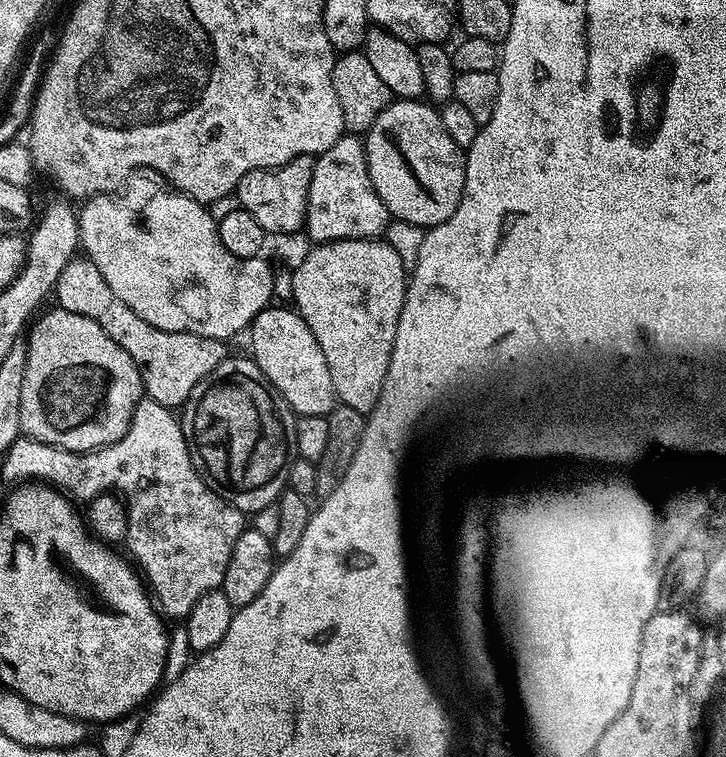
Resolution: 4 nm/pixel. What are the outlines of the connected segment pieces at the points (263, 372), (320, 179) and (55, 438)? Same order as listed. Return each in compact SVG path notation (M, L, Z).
M267 306L261 309L251 321L251 359L255 360L257 366L260 367L260 375L270 385L271 391L281 401L284 399L293 408L293 413L296 416L327 416L334 407L334 397L332 395L330 372L326 370L326 358L322 358L322 350L318 346L314 334L310 334L310 330L299 312L291 307L288 307L289 309L274 307Z
M345 134L330 150L315 157L310 178L308 213L304 228L312 242L328 244L331 240L371 240L388 227L388 211L370 182L364 141L359 135Z
M52 306L49 312L47 310L41 311L31 321L26 332L26 347L28 349L26 378L22 378L22 411L19 415L20 431L23 435L43 444L58 446L71 452L93 452L96 448L105 448L118 442L122 438L122 434L126 434L136 404L142 399L144 383L140 377L138 366L134 366L134 358L130 358L130 354L126 354L126 350L122 350L122 346L118 346L118 342L114 342L114 338L110 338L110 334L106 334L106 330L102 330L102 326L98 326L98 322L94 322L94 318L86 318L82 314L74 314L65 308Z

